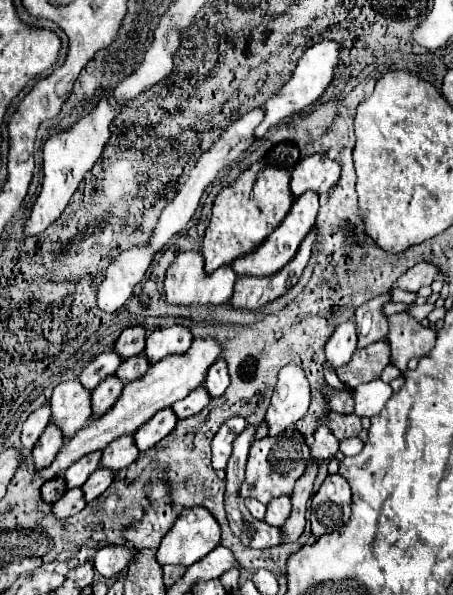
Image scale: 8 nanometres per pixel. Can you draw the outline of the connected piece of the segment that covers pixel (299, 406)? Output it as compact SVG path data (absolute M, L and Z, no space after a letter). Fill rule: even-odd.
M296 363L284 365L278 373L278 383L272 393L270 407L266 411L266 423L270 425L270 435L278 435L278 433L294 427L296 421L306 415L308 405L310 405L310 381L308 381L306 373Z

